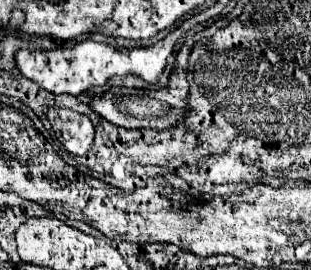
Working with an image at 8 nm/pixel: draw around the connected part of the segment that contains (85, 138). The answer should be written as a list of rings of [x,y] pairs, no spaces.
[[[50,108],[46,118],[52,124],[56,138],[70,154],[84,156],[90,150],[94,142],[94,126],[88,116],[66,108]]]

